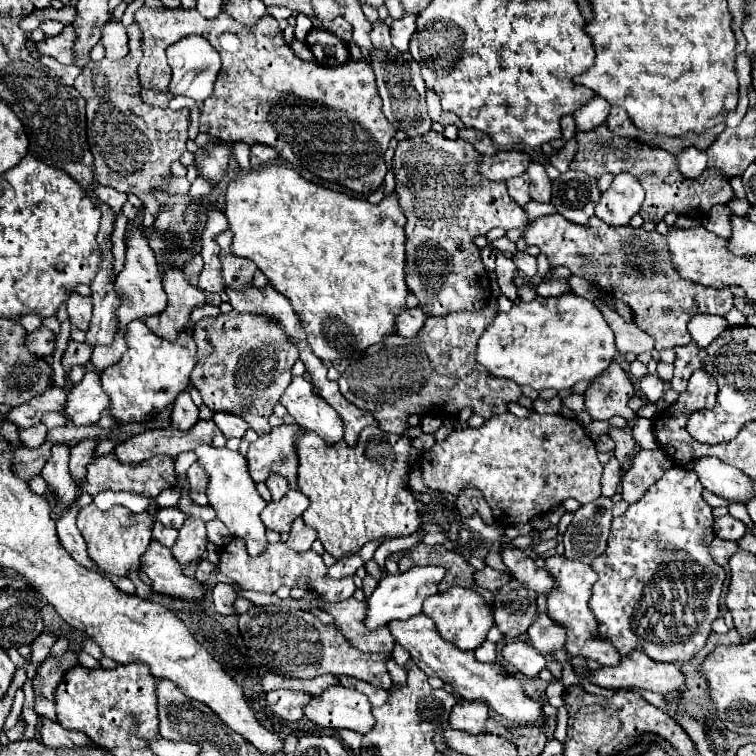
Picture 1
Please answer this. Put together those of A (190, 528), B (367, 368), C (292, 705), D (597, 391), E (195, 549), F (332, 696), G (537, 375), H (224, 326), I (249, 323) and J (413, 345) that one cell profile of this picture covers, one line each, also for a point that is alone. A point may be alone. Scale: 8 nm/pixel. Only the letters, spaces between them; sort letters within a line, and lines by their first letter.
A E
B J
C
D
F
G
H I

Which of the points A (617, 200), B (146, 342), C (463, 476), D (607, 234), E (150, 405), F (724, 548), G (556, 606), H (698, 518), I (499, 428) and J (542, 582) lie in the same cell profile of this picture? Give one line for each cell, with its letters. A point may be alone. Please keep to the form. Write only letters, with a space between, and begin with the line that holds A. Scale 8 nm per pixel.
A
B E
C I
D
F
G
H
J

